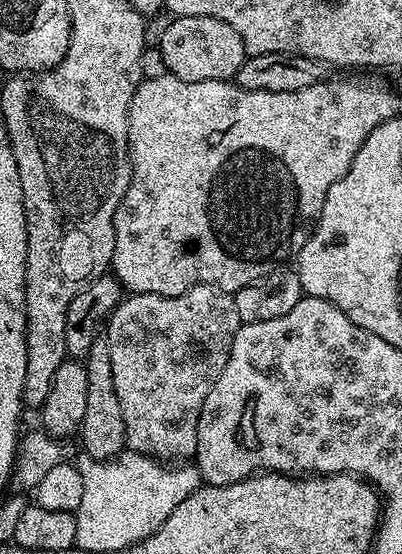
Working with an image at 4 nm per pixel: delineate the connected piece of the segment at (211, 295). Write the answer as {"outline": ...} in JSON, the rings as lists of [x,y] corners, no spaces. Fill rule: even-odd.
{"outline":[[[206,283],[175,297],[129,293],[122,298],[107,320],[103,338],[111,353],[115,393],[119,393],[119,405],[123,405],[128,450],[162,461],[189,461],[196,456],[203,401],[207,401],[211,385],[219,381],[219,373],[223,373],[223,365],[227,365],[227,357],[231,357],[231,345],[241,325],[232,294]]]}

